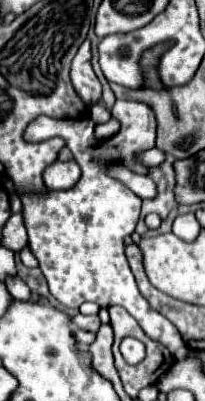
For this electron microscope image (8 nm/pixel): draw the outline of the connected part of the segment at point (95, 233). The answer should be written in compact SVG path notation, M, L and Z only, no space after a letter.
M116 100L112 116L122 122L122 128L108 140L98 140L94 136L94 122L90 118L56 120L50 116L38 116L24 130L24 140L48 140L54 136L64 138L66 146L72 150L82 168L78 184L70 190L50 190L40 196L20 194L24 206L22 214L30 238L28 248L36 256L40 270L48 280L50 294L62 306L78 308L82 302L94 302L104 308L112 304L124 306L152 340L158 340L172 352L176 360L182 360L188 352L188 346L182 342L174 324L150 308L148 300L140 294L124 256L124 236L130 236L136 228L142 198L138 198L122 182L108 178L104 172L106 164L124 164L138 174L148 172L146 166L132 160L132 154L154 148L156 116L144 102L124 100Z

